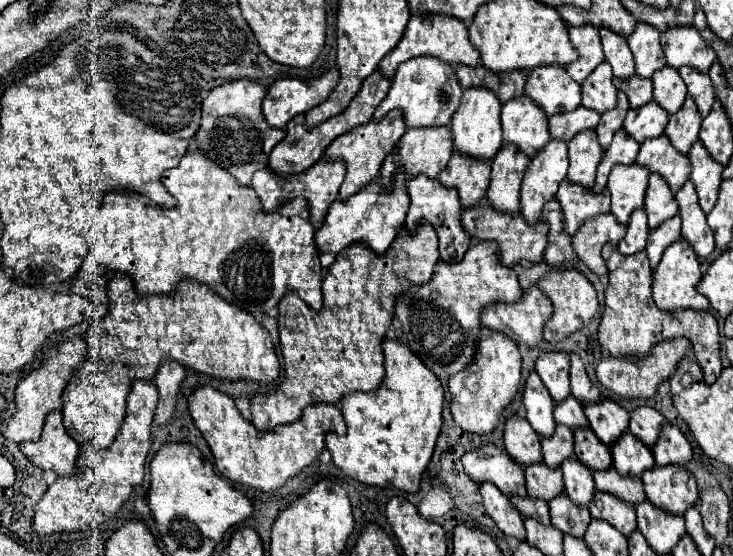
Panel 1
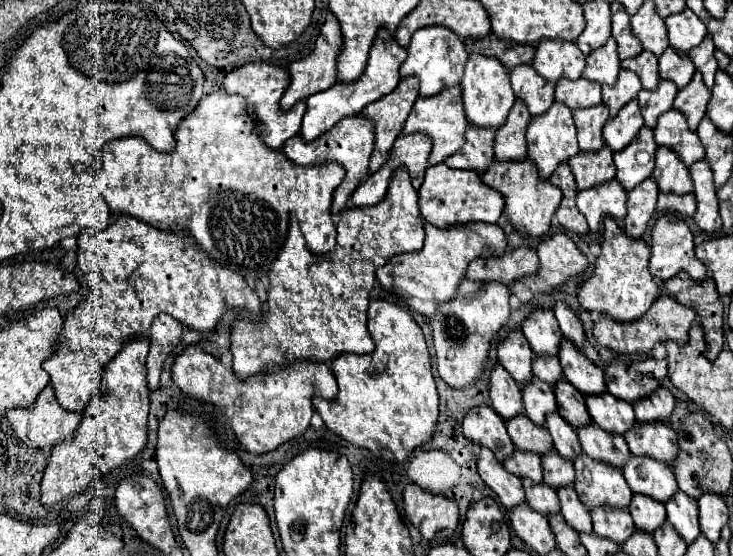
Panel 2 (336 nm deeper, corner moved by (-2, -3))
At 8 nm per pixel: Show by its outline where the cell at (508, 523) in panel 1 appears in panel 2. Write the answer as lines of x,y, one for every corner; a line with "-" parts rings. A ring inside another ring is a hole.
488,447
480,449
476,467
478,467
478,475
482,477
482,481
498,495
498,499
502,501
506,509
512,509
514,505
524,501
522,481
516,475
508,473

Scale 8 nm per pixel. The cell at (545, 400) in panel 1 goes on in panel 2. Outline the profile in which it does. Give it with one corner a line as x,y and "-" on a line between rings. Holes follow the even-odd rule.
520,329
508,333
504,341
498,343
498,361
504,365
508,373
512,373
518,385
524,385
532,377
532,349
530,343
524,339

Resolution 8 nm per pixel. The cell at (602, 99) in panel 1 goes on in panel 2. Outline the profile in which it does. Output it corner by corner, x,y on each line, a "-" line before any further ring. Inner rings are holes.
610,37
606,45
598,47
586,57
586,67
582,77
588,81
596,81
602,85
614,85
620,71
620,59
616,51
616,41

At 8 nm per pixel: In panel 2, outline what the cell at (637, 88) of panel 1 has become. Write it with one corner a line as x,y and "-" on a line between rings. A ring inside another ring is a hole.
642,51
638,57
634,59
624,59
622,61
622,67
624,69
630,69
634,71
640,81
642,81
642,87
644,89
650,89
654,91
660,83
660,75
658,75
658,57
650,51

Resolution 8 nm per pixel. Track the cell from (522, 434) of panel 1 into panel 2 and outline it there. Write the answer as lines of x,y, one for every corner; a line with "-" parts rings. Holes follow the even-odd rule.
498,363
490,373
490,401
496,413
502,415
502,419
510,419
512,415
524,413
524,403
520,399
520,387
512,379
512,375

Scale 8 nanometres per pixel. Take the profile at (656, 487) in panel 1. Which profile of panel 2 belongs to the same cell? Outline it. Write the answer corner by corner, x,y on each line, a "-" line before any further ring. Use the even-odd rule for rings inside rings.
666,421
636,423
624,437
634,455
652,457
668,465
676,459
678,435

